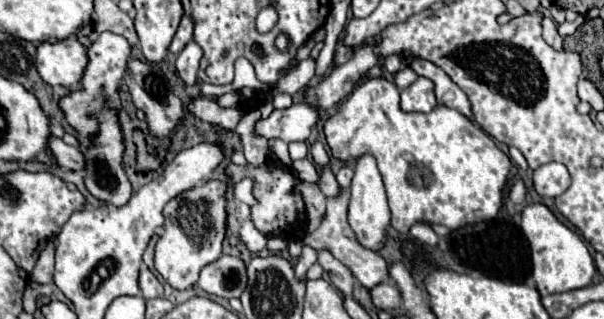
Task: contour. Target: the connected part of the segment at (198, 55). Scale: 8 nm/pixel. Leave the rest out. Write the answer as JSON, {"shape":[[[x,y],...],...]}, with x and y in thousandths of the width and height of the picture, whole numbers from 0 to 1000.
{"shape":[[[313,132],[293,176],[293,226],[306,251],[306,263],[326,263],[326,213],[336,182],[336,157],[326,132]]]}

